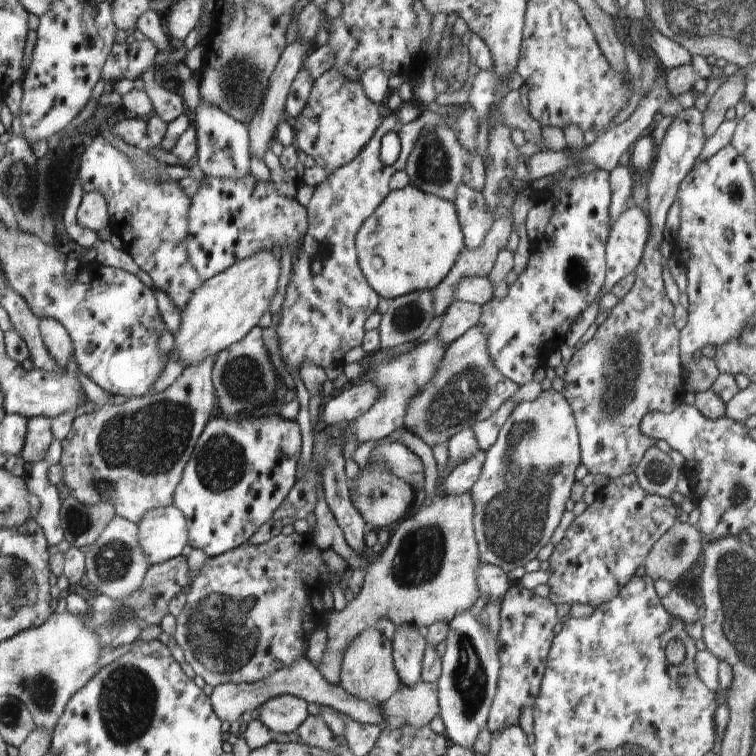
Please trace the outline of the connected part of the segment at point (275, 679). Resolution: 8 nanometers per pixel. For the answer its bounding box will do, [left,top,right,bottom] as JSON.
[209,655,383,725]

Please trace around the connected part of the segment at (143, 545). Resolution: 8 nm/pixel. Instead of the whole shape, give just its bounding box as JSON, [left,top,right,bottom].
[137,505,187,565]

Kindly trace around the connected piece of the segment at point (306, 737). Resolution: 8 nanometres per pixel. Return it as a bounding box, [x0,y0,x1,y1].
[273,715,343,752]

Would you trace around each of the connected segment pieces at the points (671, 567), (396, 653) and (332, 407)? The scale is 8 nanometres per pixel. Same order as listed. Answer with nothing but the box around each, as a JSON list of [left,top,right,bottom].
[[645,520,703,580],[391,624,425,685],[324,381,379,424]]

